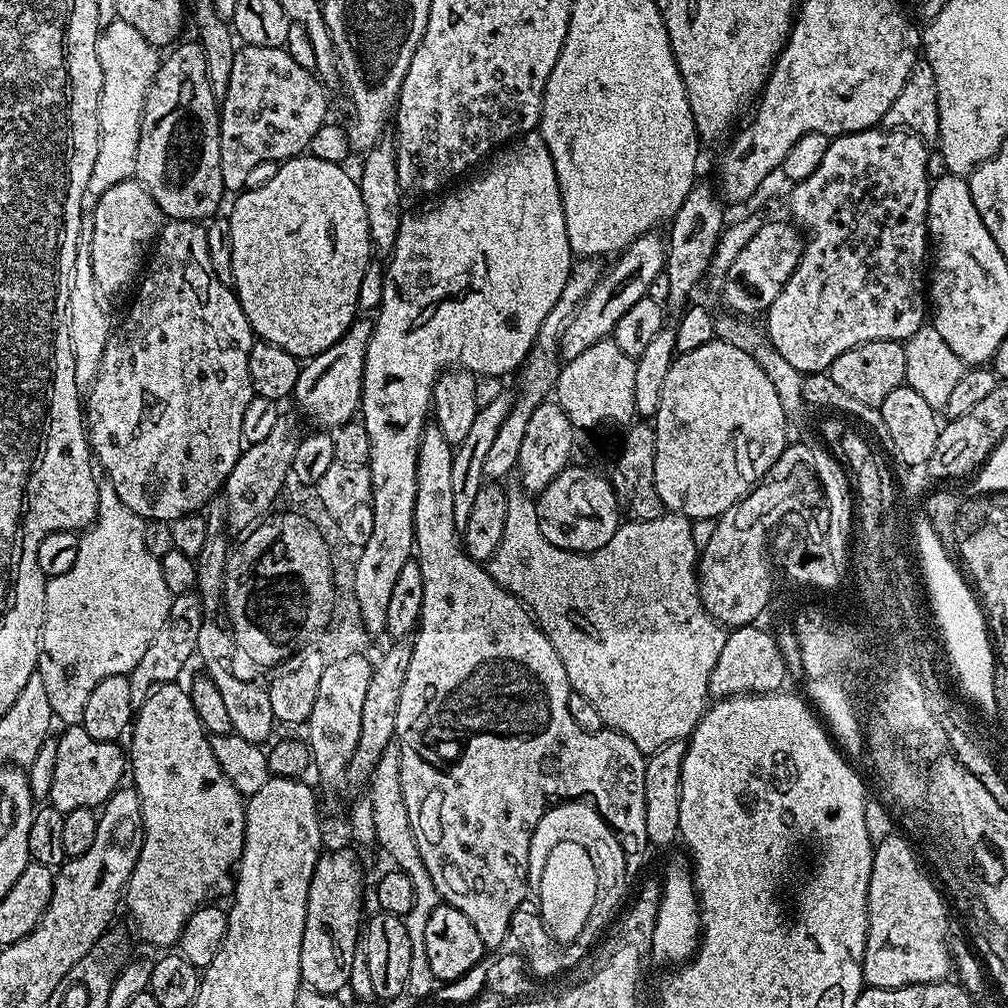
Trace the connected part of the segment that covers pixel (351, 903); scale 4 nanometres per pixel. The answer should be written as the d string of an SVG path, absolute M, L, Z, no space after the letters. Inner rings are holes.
M352 850L321 855L310 878L300 978L307 987L324 995L335 996L347 989L350 962L354 962L354 950L362 940L360 911L364 908L364 872L356 858L357 853Z

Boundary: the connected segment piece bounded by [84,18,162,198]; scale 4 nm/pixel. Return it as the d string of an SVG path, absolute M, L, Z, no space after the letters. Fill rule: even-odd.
M117 18L96 37L96 53L102 66L102 94L98 106L98 158L94 158L94 170L90 170L90 182L86 182L85 197L95 198L106 194L110 186L126 182L136 175L138 158L138 134L142 122L142 110L146 94L152 85L156 71L160 69L161 53L130 22Z

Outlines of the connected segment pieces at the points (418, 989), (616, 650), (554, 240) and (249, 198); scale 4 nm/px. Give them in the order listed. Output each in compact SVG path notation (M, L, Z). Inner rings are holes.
M394 740L384 748L368 788L370 788L368 795L372 802L374 824L376 824L377 845L394 860L393 865L410 878L414 887L414 905L402 918L411 946L410 974L408 974L406 992L409 997L411 995L416 998L431 997L435 993L438 981L427 961L425 932L427 919L442 901L437 888L433 886L433 879L430 878L429 872L424 870L420 851L417 850L416 840L412 836L412 827L409 824L409 816L406 814L405 798L401 790L401 748Z
M512 482L512 485L507 485L506 491L508 493L508 501L506 502L506 526L502 529L502 542L498 542L498 550L494 550L494 554L486 562L486 567L489 574L494 578L494 582L498 582L498 586L502 586L510 594L514 594L530 609L532 615L536 618L536 623L540 625L540 629L546 634L546 638L550 638L554 650L558 650L558 658L562 658L562 666L566 666L569 689L578 694L583 694L583 696L594 705L594 710L598 710L598 714L602 714L602 722L604 723L605 729L621 732L626 738L630 738L630 742L634 742L634 746L638 746L638 750L642 753L651 754L659 750L659 748L666 747L667 744L672 744L675 740L687 741L692 731L698 726L700 719L703 718L706 709L709 707L710 693L708 687L710 686L710 674L714 674L714 666L718 663L718 654L722 654L722 646L726 646L726 638L728 637L725 625L720 624L708 613L700 597L700 581L698 579L698 540L696 544L696 536L692 533L692 528L694 528L693 521L682 514L669 511L665 511L663 516L659 516L653 520L628 520L627 522L621 523L620 527L616 529L614 538L610 538L610 542L606 542L606 546L602 546L597 552L590 552L587 554L571 552L570 550L562 550L558 546L554 546L554 542L550 542L550 538L546 538L546 534L542 534L542 526L538 522L536 500L533 499L529 493L525 492L523 486L521 486L519 482Z
M539 131L525 132L522 138L503 145L476 174L473 180L465 179L461 188L453 187L448 190L453 192L445 191L435 198L425 199L428 201L421 208L401 215L398 238L390 253L392 261L384 272L380 313L374 316L366 348L360 412L366 434L370 434L370 458L366 467L372 479L372 529L368 532L368 541L362 544L354 592L361 607L362 622L372 638L384 632L386 606L394 591L394 578L398 578L402 566L414 556L414 502L418 494L416 451L430 420L432 387L441 372L456 365L475 372L480 378L504 378L507 372L515 373L536 344L536 335L546 314L550 314L554 302L562 298L562 286L566 286L574 263L570 238L566 238L566 214L562 210L554 158L550 158L550 150L546 150Z
M309 154L294 156L291 160L283 161L275 169L277 172L265 184L241 191L233 199L237 200L232 204L232 212L229 211L226 216L230 222L231 241L233 242L234 291L246 318L250 322L252 331L259 339L265 340L267 344L278 346L282 350L294 354L297 358L311 358L322 354L322 350L334 346L334 342L338 342L346 335L353 320L357 319L356 303L360 300L360 287L364 284L364 275L368 272L368 263L371 262L372 256L374 257L370 226L366 222L366 206L362 206L360 185L354 179L353 173L351 176L346 168Z

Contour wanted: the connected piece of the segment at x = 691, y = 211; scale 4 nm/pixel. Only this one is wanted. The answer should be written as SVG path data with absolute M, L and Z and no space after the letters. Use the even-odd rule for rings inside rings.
M697 182L693 184L690 194L686 194L686 202L682 202L672 217L672 229L666 232L663 271L670 276L670 294L666 303L669 309L683 309L693 299L692 291L699 286L700 279L709 273L714 254L720 246L720 233L726 227L723 207L725 205L713 185L711 188L708 184Z

